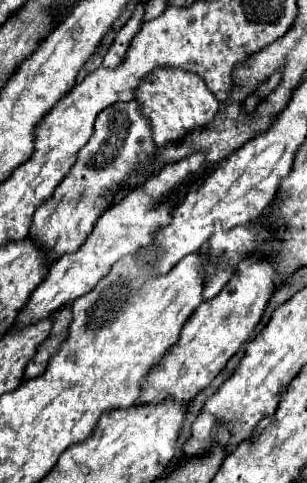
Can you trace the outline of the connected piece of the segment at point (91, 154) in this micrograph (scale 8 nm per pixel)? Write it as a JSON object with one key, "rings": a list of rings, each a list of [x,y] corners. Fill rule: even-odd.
{"rings":[[[138,100],[116,102],[104,108],[96,118],[92,138],[78,152],[76,164],[56,186],[52,198],[42,202],[42,206],[38,206],[38,210],[34,212],[28,236],[50,250],[52,260],[78,250],[92,232],[96,220],[112,204],[112,194],[120,192],[126,186],[128,178],[140,172],[140,168],[144,168],[156,152],[158,148],[152,140],[150,120],[140,114]]]}

